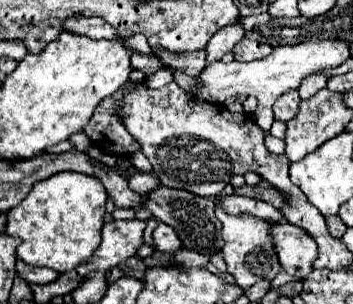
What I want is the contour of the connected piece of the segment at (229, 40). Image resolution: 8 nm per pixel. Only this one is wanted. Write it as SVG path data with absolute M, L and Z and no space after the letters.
M231 23L227 27L223 27L223 31L217 31L211 41L207 43L205 51L207 51L207 65L219 61L225 53L231 51L231 47L235 47L235 43L243 39L243 31L239 31L239 25L237 23Z

